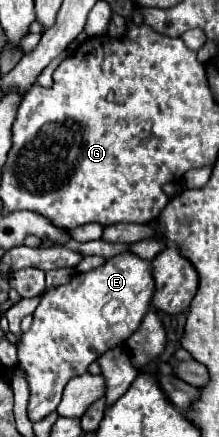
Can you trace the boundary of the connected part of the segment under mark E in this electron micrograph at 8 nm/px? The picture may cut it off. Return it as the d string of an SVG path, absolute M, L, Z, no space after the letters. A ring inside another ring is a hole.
M128 251L104 261L92 271L76 273L66 285L44 293L34 311L34 323L18 345L18 367L26 371L30 385L30 421L56 411L62 389L74 375L86 373L88 365L110 347L126 343L150 311L154 287L152 261Z

